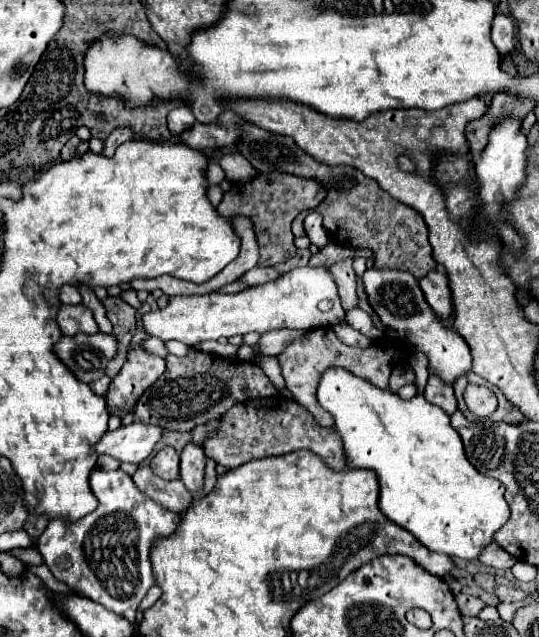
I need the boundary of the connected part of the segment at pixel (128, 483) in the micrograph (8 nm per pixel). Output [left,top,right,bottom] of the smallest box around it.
[37,469,181,621]

